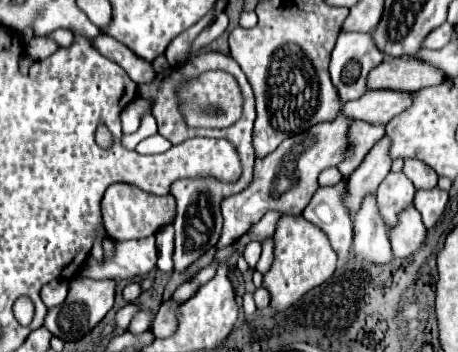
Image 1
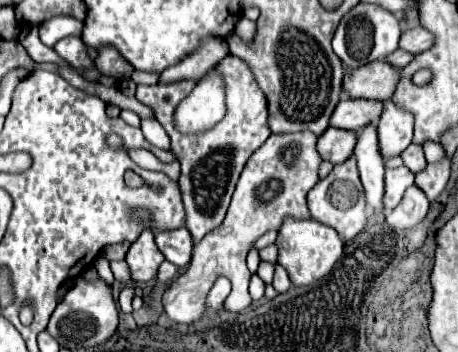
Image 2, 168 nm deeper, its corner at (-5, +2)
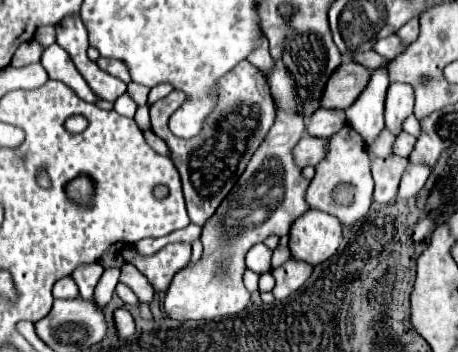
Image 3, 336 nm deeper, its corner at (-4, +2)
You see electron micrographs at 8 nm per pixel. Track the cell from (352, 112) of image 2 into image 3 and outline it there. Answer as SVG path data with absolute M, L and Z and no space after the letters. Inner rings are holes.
M316 110L306 122L306 134L316 138L328 138L338 132L338 126L346 124L346 116L342 110Z

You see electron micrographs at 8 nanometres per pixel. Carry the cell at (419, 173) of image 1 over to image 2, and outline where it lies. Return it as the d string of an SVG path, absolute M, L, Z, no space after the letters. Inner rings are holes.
M409 144L409 148L401 154L401 158L403 158L405 166L407 166L413 174L421 172L421 170L427 166L427 160L425 160L425 154L423 154L423 148L415 148L415 144Z

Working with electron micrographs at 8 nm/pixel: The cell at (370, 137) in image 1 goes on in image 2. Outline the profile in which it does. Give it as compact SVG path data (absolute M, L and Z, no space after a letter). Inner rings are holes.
M327 128L327 132L319 136L319 144L317 144L319 154L333 164L341 164L349 160L355 152L355 146L357 146L357 132L341 130L341 128Z

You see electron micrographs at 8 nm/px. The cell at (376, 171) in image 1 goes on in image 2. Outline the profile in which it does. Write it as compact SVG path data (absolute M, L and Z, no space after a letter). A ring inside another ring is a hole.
M387 100L383 118L377 124L377 136L379 136L379 152L383 160L399 156L411 144L411 136L413 136L411 114L403 112L401 108L395 108L395 104Z

